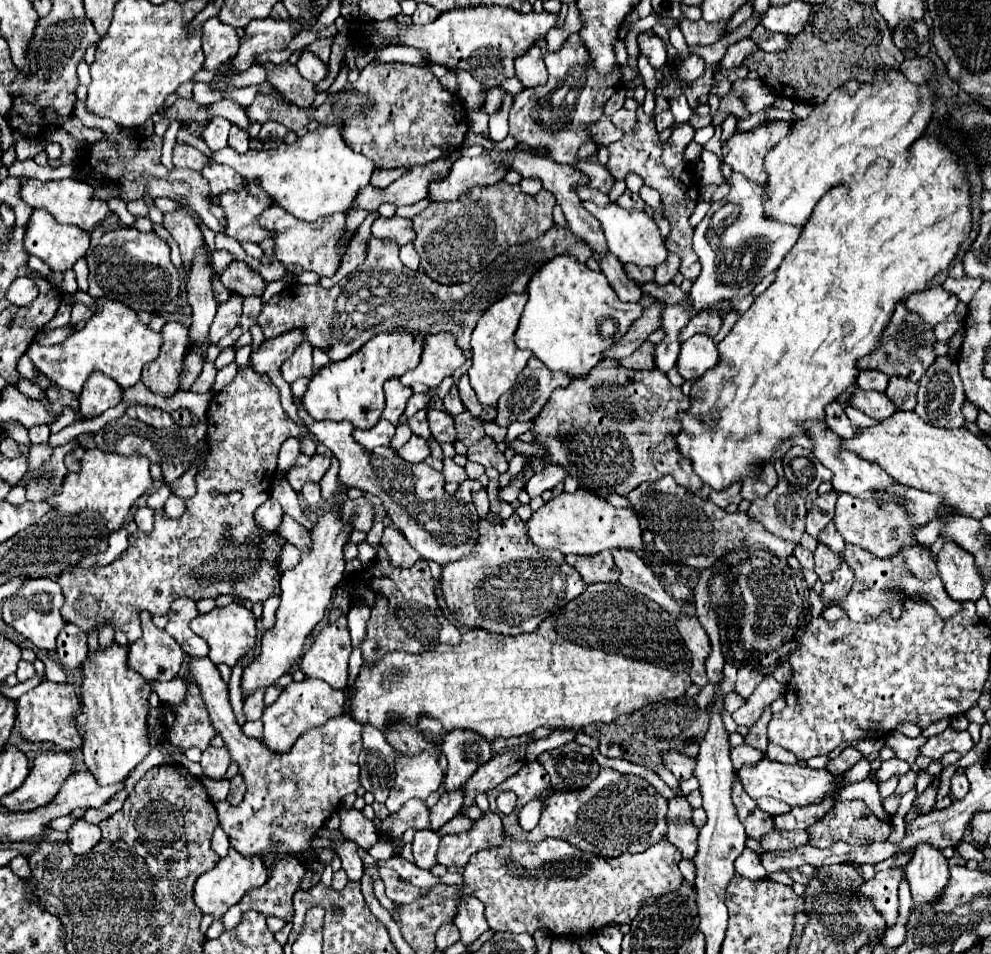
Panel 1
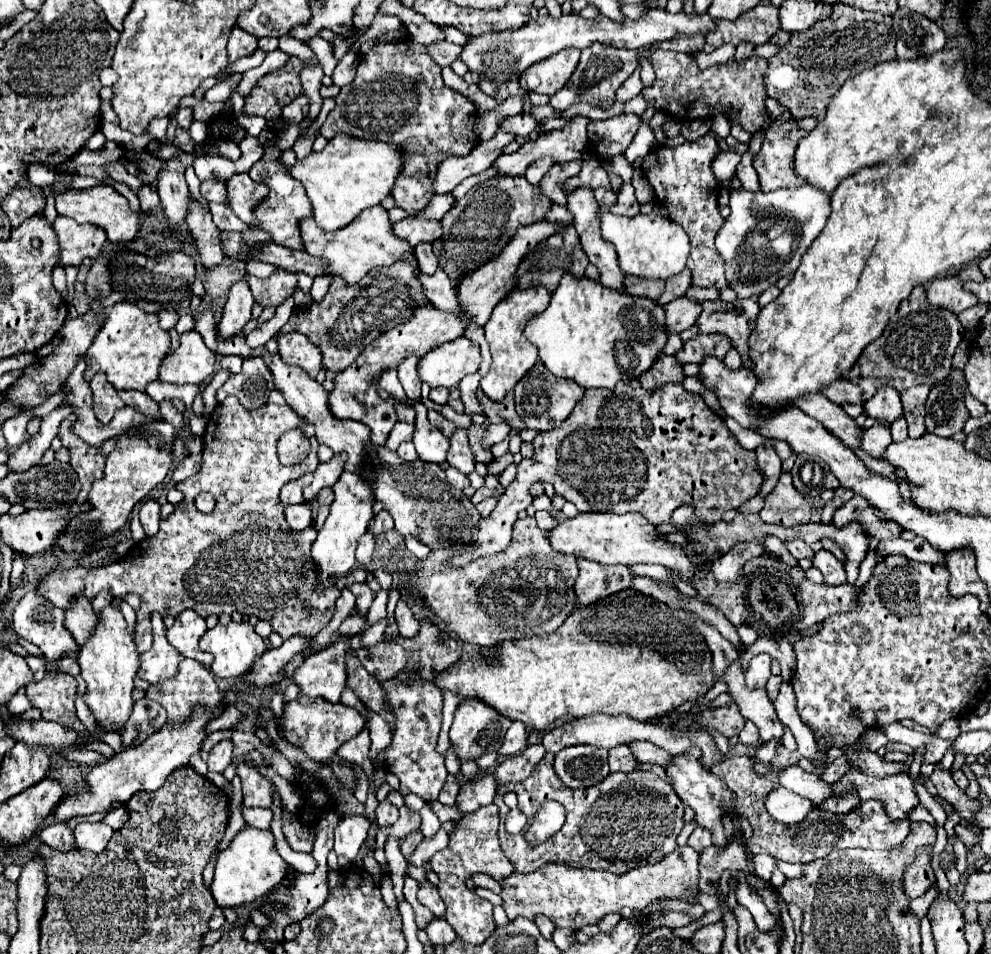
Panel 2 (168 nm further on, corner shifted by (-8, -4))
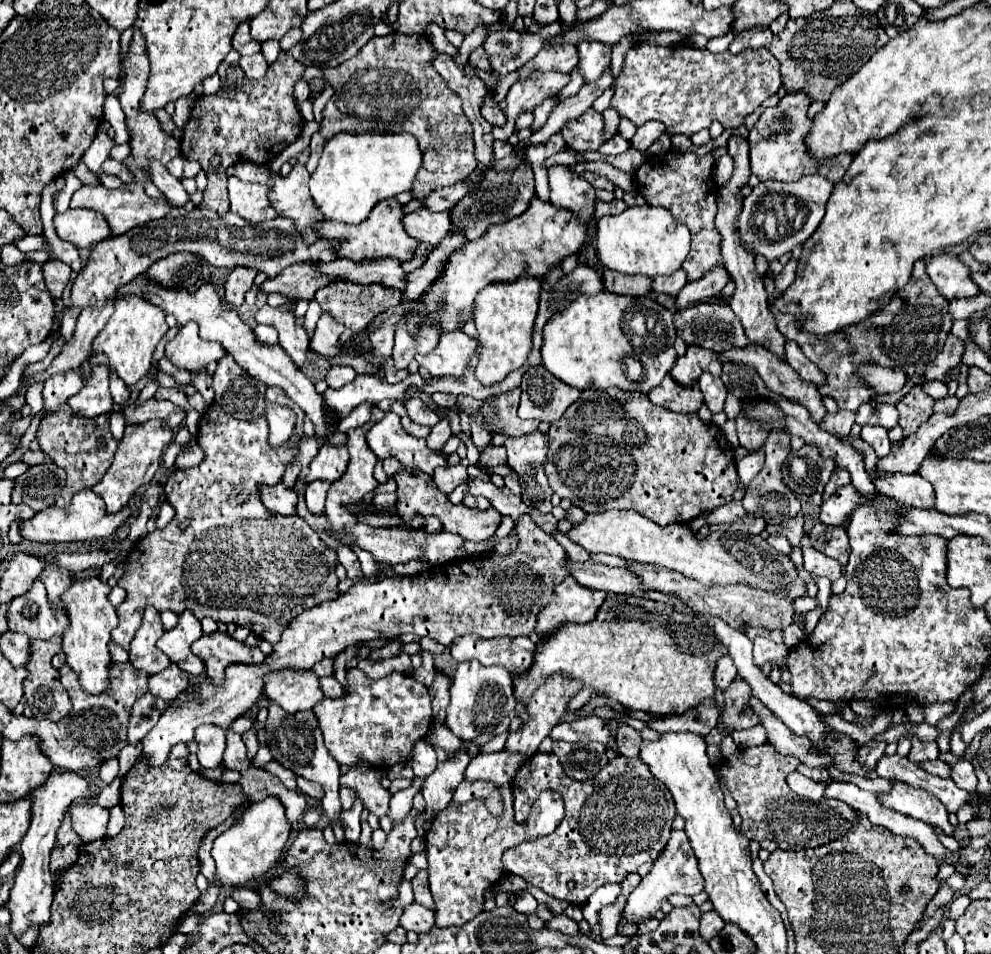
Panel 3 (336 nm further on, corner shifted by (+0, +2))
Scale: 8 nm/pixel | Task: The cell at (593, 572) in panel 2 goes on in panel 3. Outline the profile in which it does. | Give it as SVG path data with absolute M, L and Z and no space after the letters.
M566 576L566 580L554 588L552 602L540 610L534 632L538 638L544 638L544 634L552 634L552 630L558 630L568 622L592 622L604 598L604 592L588 590L580 586L572 576Z

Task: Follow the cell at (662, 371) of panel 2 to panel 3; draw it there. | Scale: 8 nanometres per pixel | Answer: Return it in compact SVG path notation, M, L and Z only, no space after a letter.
M666 376L662 380L660 386L652 388L648 398L658 404L658 406L664 406L668 410L674 410L674 412L680 412L680 414L692 414L692 412L698 412L700 406L704 404L704 396L700 392L700 388L694 384L690 388L684 388L676 382L672 382L670 376Z

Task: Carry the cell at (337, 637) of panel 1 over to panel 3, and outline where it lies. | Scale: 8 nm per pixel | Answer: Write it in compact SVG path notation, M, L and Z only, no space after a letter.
M310 670L268 672L264 676L264 696L282 706L288 714L310 710L324 698L318 686L318 676Z

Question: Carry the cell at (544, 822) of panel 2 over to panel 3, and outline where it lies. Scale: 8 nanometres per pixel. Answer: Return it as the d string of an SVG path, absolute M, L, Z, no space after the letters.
M510 786L500 788L504 796L504 816L492 818L480 800L472 800L456 806L450 802L442 812L432 818L432 826L426 832L426 852L428 852L428 880L430 892L436 902L436 926L462 926L484 910L484 892L493 886L502 874L502 854L504 850L520 844L522 840L546 836L564 818L562 796L554 790L544 790L536 802L536 810L530 814L526 824L514 822L512 810L512 790Z

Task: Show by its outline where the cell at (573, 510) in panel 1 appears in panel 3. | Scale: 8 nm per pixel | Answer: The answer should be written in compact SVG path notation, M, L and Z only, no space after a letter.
M608 510L602 514L588 514L586 520L574 526L566 536L590 554L604 552L642 564L658 564L668 570L680 572L686 578L698 580L704 586L748 584L756 586L758 590L784 594L784 598L788 598L790 602L806 594L804 580L800 578L790 556L774 550L762 536L754 536L748 532L716 530L700 540L684 524L658 526L656 522L642 518L634 510Z

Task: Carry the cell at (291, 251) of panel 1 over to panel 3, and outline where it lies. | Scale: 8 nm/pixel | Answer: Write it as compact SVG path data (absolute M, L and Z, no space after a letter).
M396 198L384 200L380 204L374 206L372 214L368 216L368 220L360 222L360 226L344 226L340 222L332 222L332 220L324 220L320 224L316 224L316 232L328 240L336 238L336 240L346 240L338 246L338 254L342 258L350 258L354 262L362 262L362 260L374 260L374 258L396 258L400 262L412 260L414 250L416 250L416 240L412 236L408 236L408 232L402 226L402 218L406 216L404 212L404 204L400 204Z

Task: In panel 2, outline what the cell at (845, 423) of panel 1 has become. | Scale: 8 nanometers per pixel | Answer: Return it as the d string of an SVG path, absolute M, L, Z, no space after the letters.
M874 424L872 428L862 428L862 434L860 434L860 448L864 452L868 452L870 456L876 456L880 458L882 452L886 450L886 446L892 442L892 436L890 436L890 430L880 426L880 424Z

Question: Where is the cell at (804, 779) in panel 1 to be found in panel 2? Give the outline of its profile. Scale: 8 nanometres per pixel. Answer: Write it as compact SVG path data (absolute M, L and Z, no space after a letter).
M852 768L832 786L830 798L844 796L848 790L856 792L860 802L882 800L892 820L906 818L908 810L912 810L918 804L918 796L912 786L912 780L908 774L902 772L898 772L896 776L878 778L860 772L860 768Z

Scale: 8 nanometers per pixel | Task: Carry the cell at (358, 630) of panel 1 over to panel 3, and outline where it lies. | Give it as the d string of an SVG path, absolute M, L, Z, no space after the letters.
M336 544L334 550L338 554L338 562L346 568L348 578L358 578L362 574L362 570L360 570L360 562L358 562L358 556L354 554L354 550L346 544Z

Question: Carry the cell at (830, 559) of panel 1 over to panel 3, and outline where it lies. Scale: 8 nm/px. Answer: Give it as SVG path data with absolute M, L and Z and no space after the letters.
M804 548L804 568L814 576L826 576L830 580L838 580L842 576L840 562L816 552L814 548Z

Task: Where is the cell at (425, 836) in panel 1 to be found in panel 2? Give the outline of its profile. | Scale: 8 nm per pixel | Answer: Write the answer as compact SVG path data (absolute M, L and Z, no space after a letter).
M424 806L424 808L420 810L420 816L422 816L420 832L422 832L426 838L432 838L432 836L440 830L440 822L438 822L438 818L434 816L434 812L432 812L428 806Z

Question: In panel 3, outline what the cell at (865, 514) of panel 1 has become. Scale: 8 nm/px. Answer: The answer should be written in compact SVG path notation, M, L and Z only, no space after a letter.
M851 484L842 486L836 490L836 494L832 494L832 498L828 498L822 504L818 518L822 524L840 526L840 522L844 522L844 518L848 518L856 506L858 506L856 488Z

